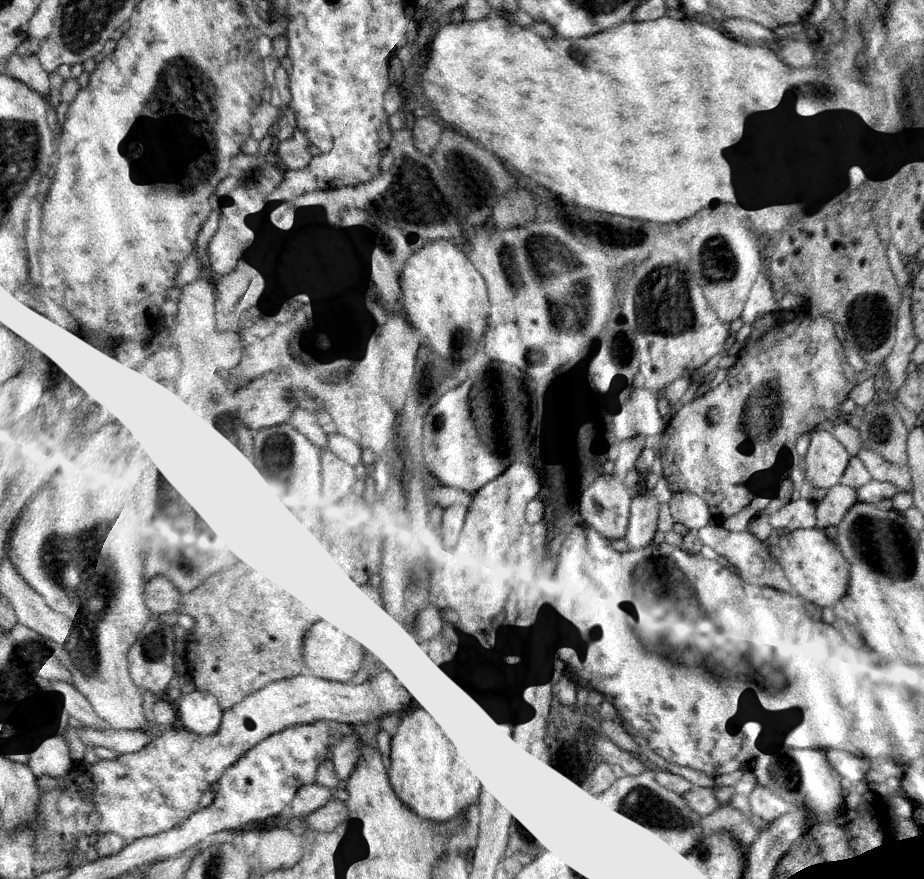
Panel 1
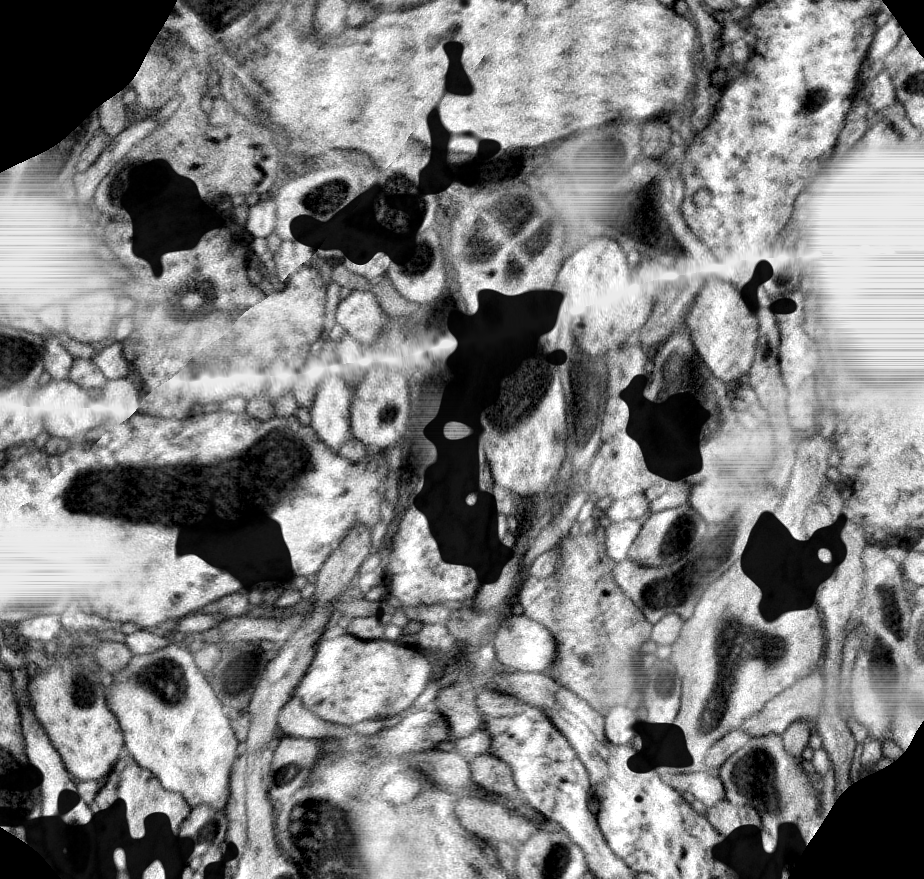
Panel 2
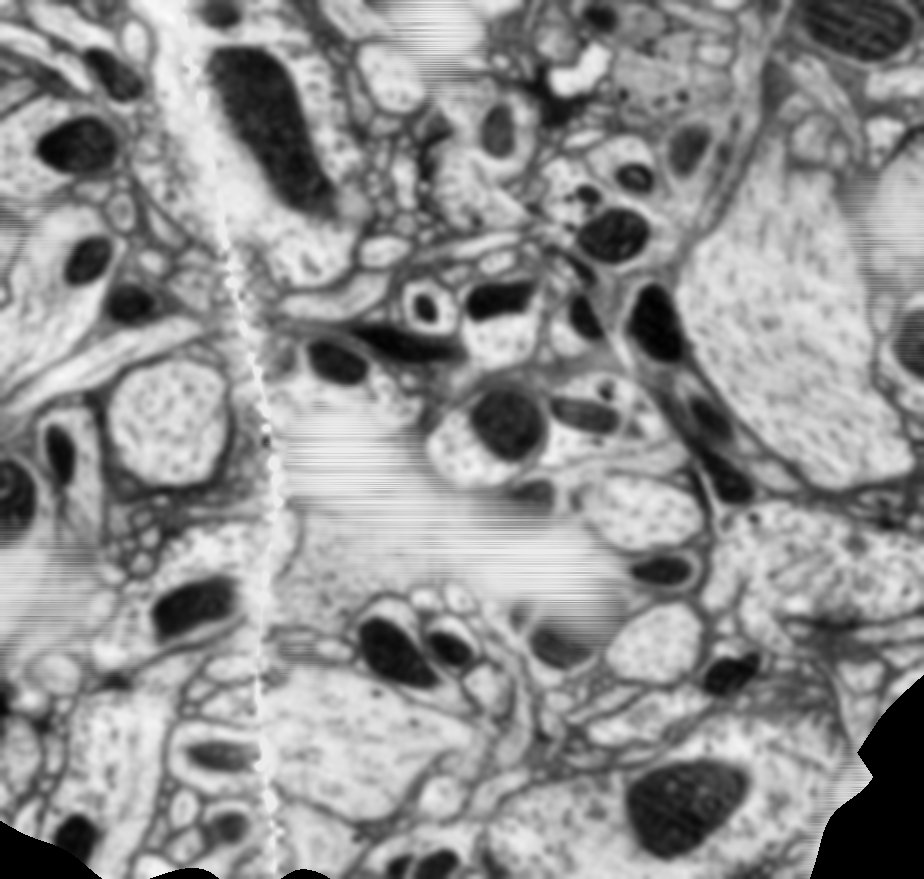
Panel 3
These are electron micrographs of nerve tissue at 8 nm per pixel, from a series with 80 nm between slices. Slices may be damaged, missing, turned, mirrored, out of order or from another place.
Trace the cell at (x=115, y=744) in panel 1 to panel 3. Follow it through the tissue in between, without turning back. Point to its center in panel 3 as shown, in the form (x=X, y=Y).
(x=184, y=807)

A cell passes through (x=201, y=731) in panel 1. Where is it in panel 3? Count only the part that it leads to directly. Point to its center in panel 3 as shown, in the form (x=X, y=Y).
(x=230, y=669)

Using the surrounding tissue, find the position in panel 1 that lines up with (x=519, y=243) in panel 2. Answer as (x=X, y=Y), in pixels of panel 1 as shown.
(x=532, y=286)

